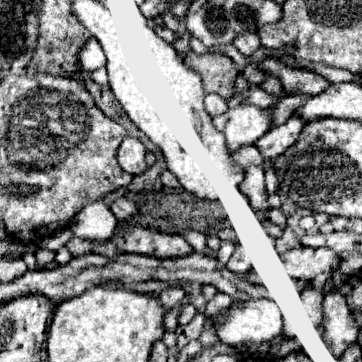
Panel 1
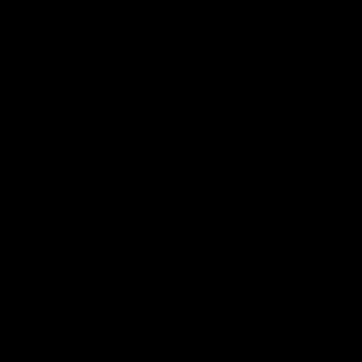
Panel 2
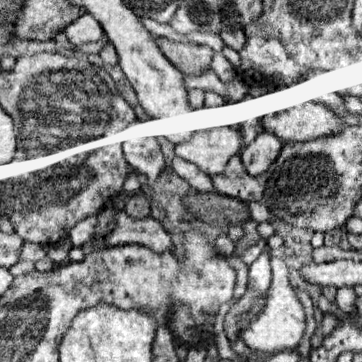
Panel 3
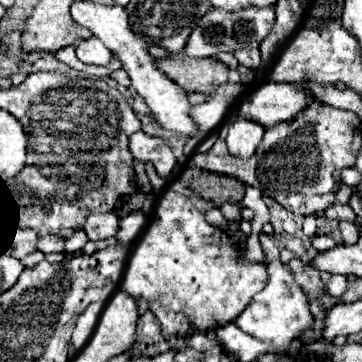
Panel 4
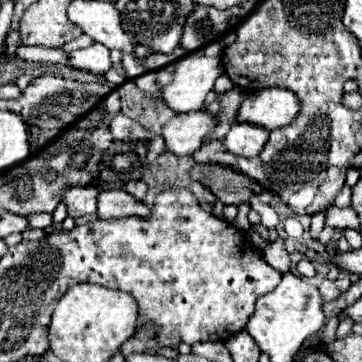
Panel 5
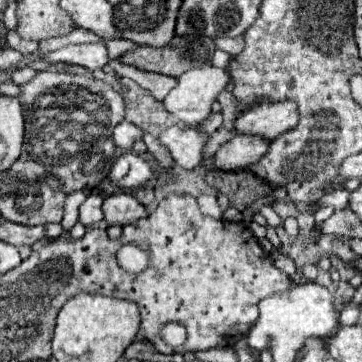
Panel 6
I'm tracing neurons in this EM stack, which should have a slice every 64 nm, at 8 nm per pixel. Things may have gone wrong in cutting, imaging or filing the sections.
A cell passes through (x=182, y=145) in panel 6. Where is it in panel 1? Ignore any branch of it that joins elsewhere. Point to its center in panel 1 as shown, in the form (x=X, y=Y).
(x=243, y=124)

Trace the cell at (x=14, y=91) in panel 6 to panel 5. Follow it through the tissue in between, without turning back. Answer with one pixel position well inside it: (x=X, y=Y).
(x=11, y=92)

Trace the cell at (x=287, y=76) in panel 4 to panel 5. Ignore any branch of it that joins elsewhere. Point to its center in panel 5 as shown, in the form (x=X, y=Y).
(x=293, y=37)

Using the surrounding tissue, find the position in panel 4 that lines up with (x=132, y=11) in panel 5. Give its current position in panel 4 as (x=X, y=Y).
(x=136, y=12)

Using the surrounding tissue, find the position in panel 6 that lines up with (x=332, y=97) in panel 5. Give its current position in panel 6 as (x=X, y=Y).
(x=338, y=104)

